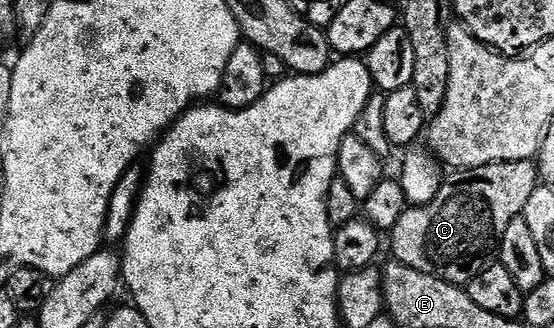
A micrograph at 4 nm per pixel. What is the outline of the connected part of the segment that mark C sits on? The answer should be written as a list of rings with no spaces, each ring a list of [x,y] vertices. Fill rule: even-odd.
[[[535,161],[495,162],[475,166],[473,170],[452,172],[441,181],[437,194],[424,205],[409,205],[390,231],[392,254],[395,261],[406,264],[418,272],[426,272],[447,282],[466,284],[484,265],[488,245],[495,243],[510,220],[523,215],[530,196],[538,185],[538,166]]]

